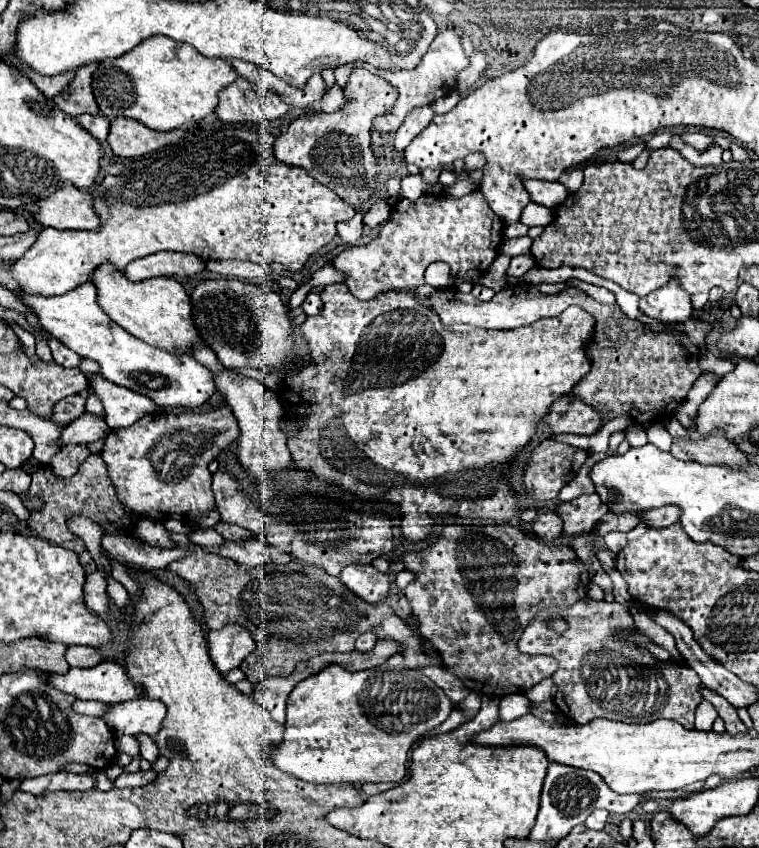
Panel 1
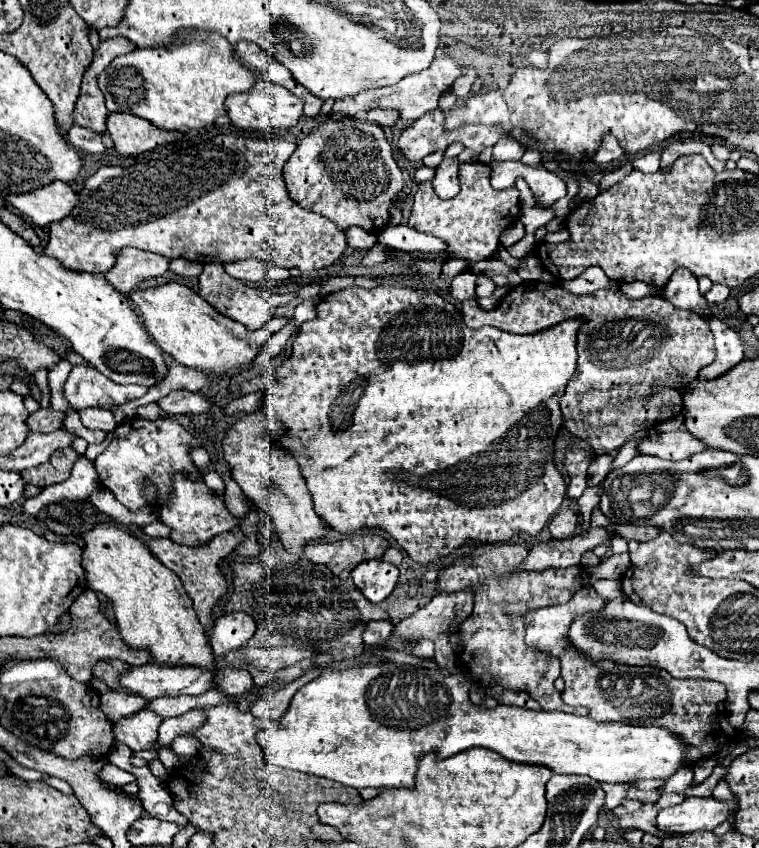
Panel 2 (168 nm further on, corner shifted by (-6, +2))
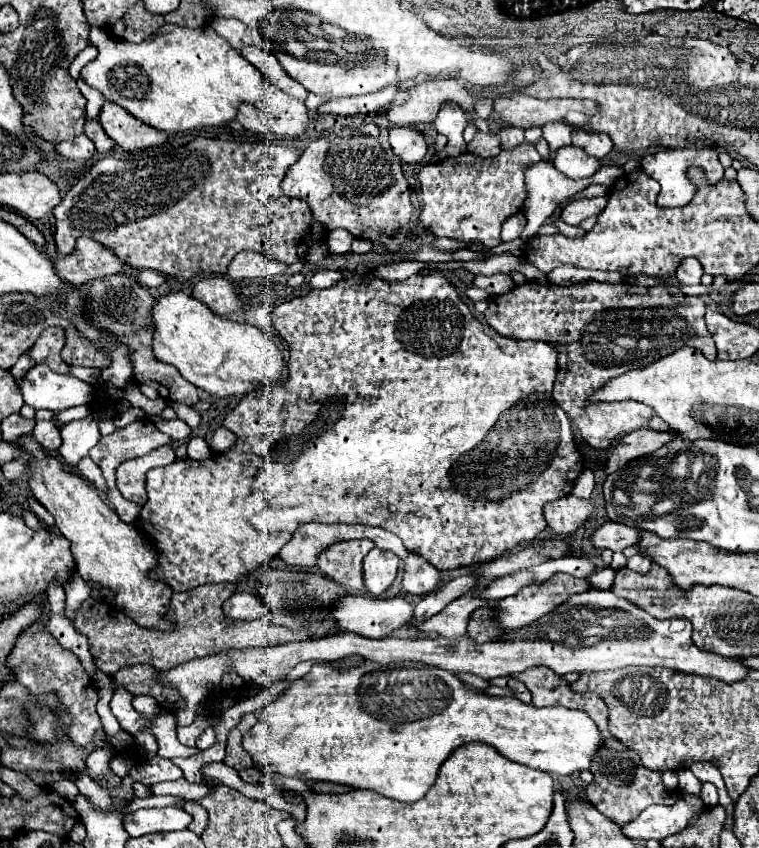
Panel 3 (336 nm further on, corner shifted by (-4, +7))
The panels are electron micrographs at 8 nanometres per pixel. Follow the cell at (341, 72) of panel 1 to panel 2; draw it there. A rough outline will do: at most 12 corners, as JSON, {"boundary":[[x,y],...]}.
{"boundary":[[448,54],[394,86],[334,104],[334,114],[394,108],[416,120],[460,76]]}

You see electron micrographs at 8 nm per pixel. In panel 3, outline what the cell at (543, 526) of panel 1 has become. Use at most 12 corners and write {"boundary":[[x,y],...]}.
{"boundary":[[568,495],[544,507],[548,527],[568,535],[584,525],[594,507]]}

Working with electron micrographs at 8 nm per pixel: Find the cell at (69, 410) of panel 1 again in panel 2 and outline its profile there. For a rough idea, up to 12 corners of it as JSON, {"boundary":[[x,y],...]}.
{"boundary":[[38,410],[26,418],[30,432],[58,430],[62,412]]}

